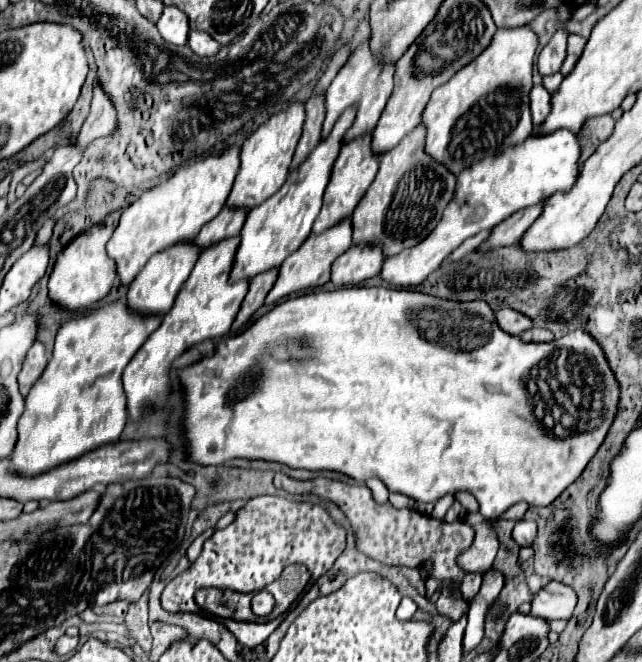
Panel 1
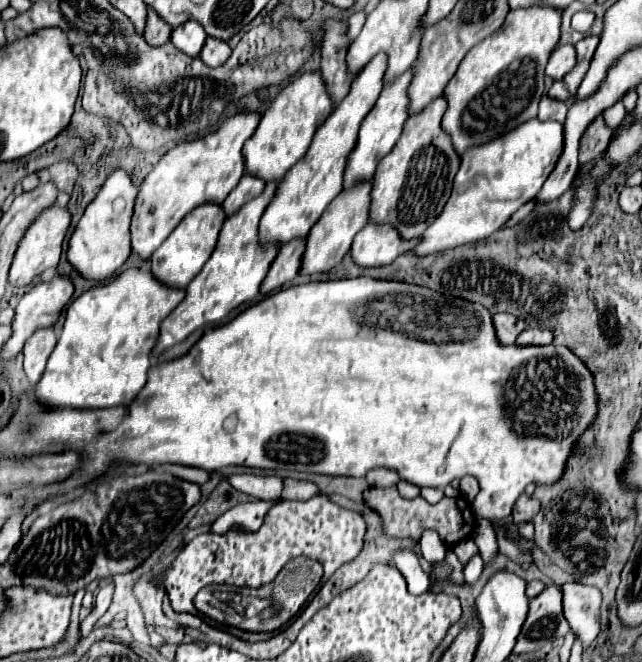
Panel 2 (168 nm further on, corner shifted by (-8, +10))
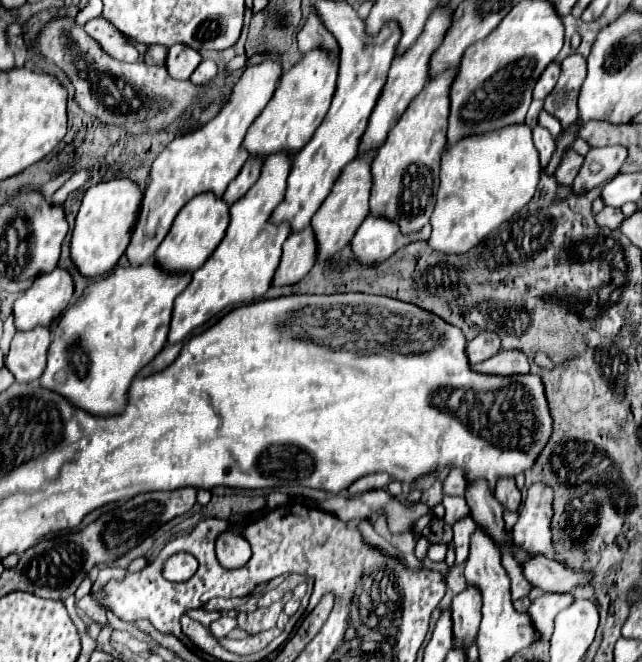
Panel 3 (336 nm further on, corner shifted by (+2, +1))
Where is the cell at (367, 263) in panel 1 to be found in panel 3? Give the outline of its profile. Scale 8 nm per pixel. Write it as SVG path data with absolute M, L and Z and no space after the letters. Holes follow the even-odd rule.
M367 215L361 227L357 229L351 247L357 259L361 263L371 265L377 261L385 261L389 255L393 255L397 249L405 247L405 243L413 241L427 241L431 235L431 225L425 225L421 231L411 235L401 235L401 229L395 221L389 221L385 217Z

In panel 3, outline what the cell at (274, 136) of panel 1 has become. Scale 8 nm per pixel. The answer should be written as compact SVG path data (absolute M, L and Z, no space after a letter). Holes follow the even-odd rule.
M313 49L307 55L303 55L299 63L295 63L289 71L283 73L271 101L247 129L243 141L245 149L251 155L261 157L267 157L277 151L287 151L291 155L301 151L329 111L337 87L337 71L339 71L339 55L331 51Z

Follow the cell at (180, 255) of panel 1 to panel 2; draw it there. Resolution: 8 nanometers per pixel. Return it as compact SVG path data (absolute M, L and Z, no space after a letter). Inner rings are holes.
M203 206L203 210L193 210L187 214L187 218L183 218L183 226L179 226L179 230L175 230L175 234L171 234L167 242L163 242L163 246L159 246L159 250L151 256L151 274L165 286L185 290L209 260L223 220L221 206Z

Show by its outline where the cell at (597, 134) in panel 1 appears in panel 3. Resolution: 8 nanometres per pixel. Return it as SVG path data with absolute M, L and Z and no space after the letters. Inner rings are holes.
M571 151L571 153L565 153L565 155L561 157L555 173L553 173L555 181L557 181L559 185L569 187L569 185L573 183L575 175L579 173L581 165L583 165L583 157L581 157L581 155L577 155L577 153L573 153L573 151Z

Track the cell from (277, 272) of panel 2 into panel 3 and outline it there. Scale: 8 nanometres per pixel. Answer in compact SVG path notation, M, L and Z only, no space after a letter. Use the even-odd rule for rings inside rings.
M311 227L293 233L283 245L281 265L273 279L273 285L293 285L303 279L317 259L317 239Z

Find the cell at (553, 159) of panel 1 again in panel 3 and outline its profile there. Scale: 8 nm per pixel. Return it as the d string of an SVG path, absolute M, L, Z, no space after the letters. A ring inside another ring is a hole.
M527 125L503 127L501 131L489 131L485 135L467 135L455 145L447 145L441 157L441 185L431 215L433 233L429 245L441 253L463 253L473 249L485 235L495 231L503 221L511 219L531 201L539 175L541 165L537 163L537 149L533 147L531 129Z

